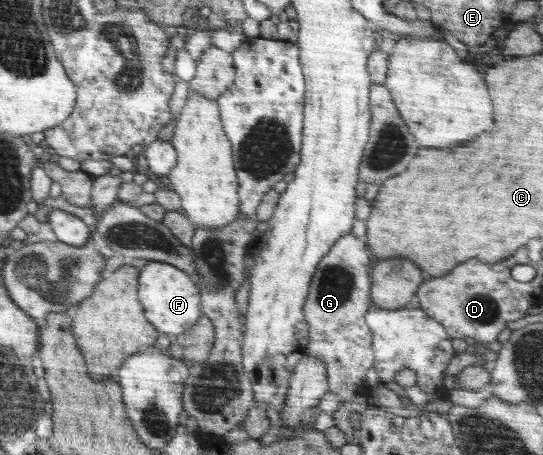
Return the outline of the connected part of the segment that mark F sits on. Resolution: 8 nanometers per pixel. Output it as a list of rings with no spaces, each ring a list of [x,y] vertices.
[[[148,261],[139,274],[139,300],[145,316],[160,333],[174,338],[194,326],[202,315],[202,292],[195,280],[183,269],[160,261]]]

